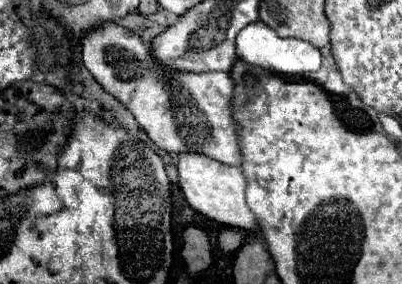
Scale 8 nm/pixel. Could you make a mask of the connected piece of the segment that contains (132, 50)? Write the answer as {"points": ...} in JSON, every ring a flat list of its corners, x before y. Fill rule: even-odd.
{"points":[[117,24,95,26,81,38,85,68,141,124,147,136,167,152,201,152,223,164,239,166,241,152,231,122,229,100,233,82,227,72,171,74,155,64,149,46]]}

